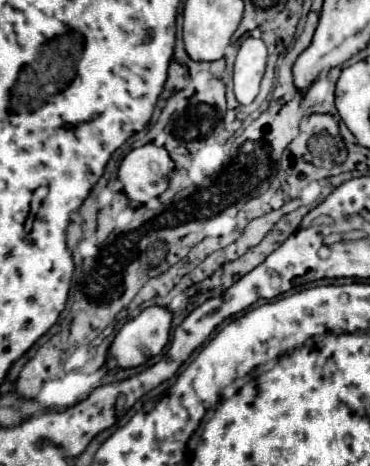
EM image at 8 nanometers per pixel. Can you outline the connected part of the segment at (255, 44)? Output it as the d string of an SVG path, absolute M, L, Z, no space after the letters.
M245 38L233 70L235 96L241 104L251 104L259 94L259 84L267 66L267 46L259 38Z

